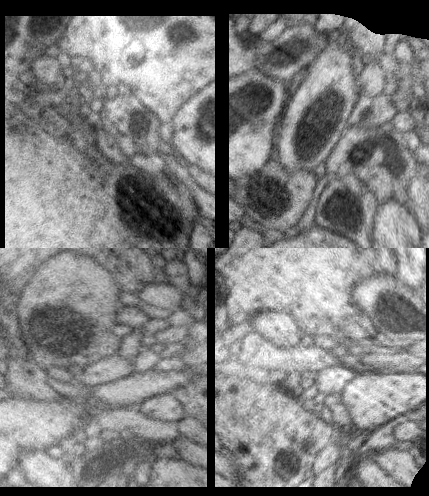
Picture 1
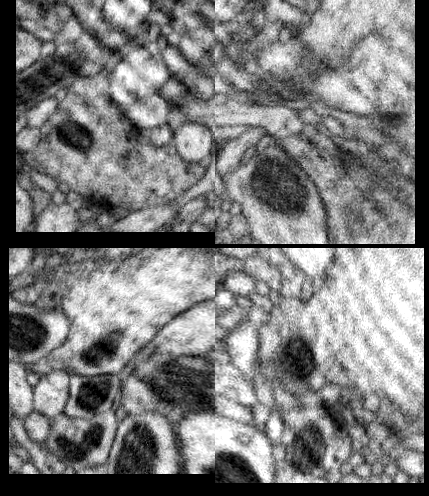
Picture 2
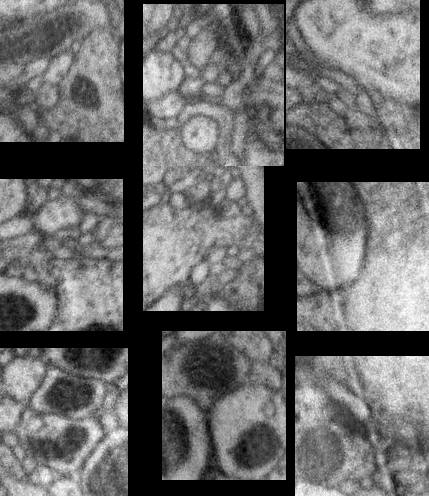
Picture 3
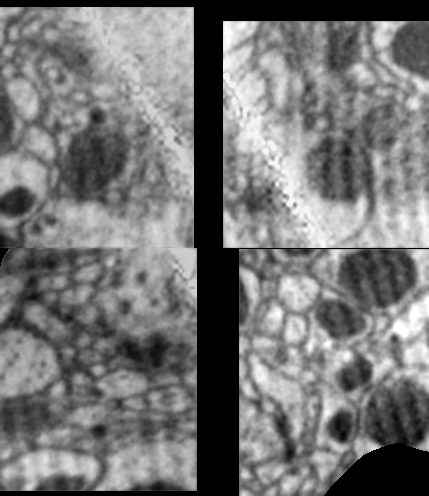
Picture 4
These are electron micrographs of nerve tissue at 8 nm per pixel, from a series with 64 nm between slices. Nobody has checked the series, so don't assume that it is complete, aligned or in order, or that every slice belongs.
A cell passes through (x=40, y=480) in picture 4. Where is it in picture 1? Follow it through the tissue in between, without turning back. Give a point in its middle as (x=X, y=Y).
(x=400, y=316)

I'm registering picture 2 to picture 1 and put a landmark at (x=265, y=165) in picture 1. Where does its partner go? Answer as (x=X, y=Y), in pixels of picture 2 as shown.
(x=177, y=414)

